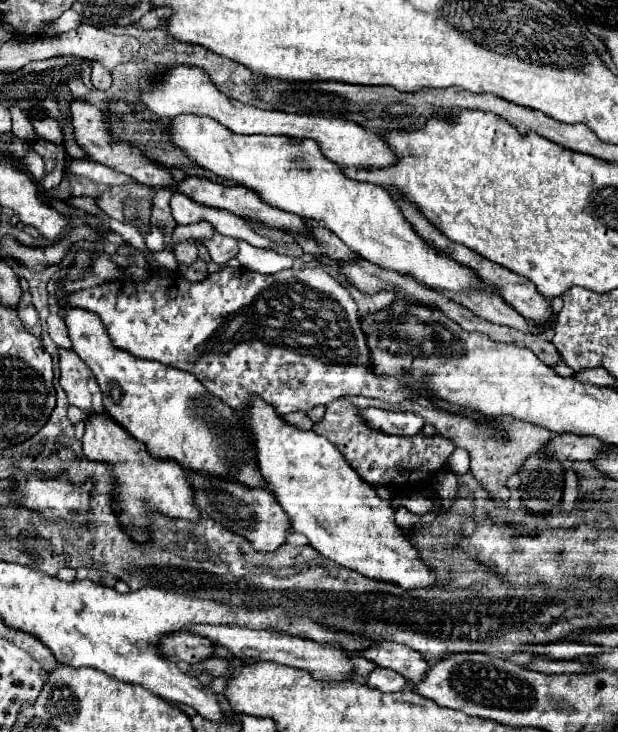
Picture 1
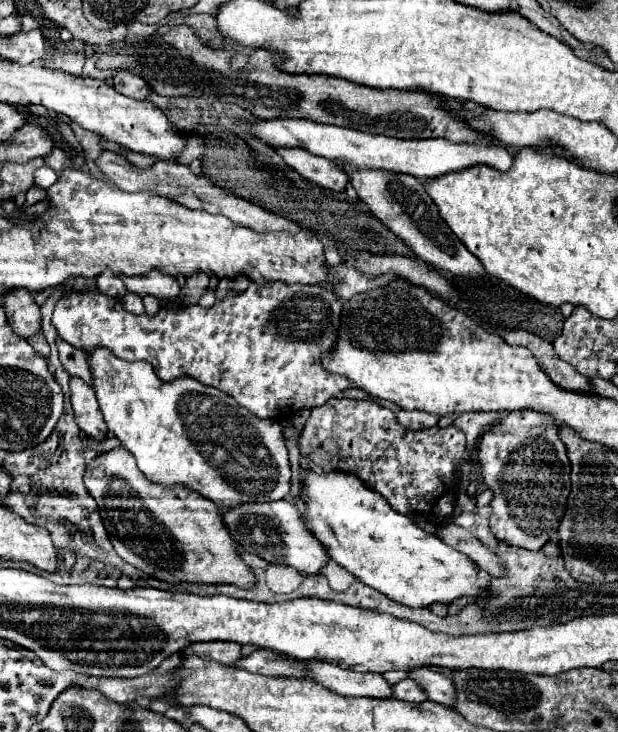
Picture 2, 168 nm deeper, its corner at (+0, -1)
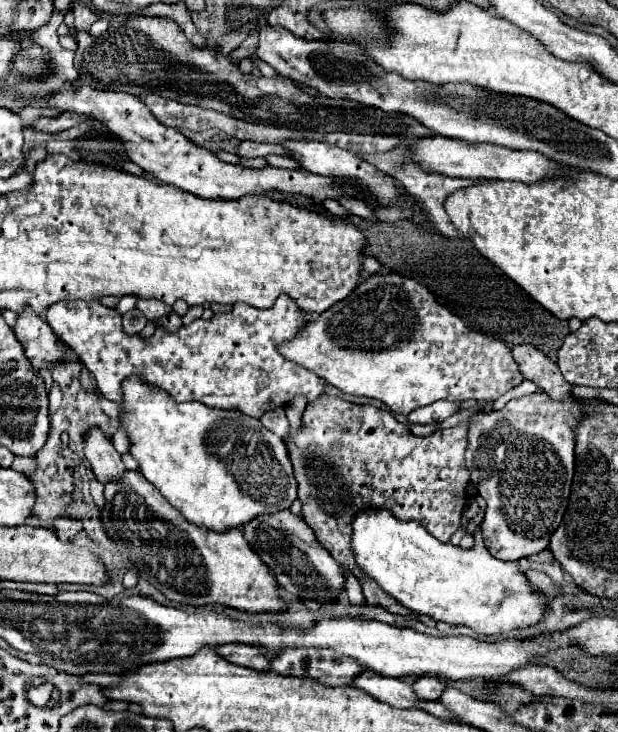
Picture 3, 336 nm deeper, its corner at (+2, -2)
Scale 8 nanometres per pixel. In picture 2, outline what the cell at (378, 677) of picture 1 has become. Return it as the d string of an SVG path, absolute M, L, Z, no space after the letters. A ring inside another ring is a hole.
M403 680L399 684L393 686L393 694L399 700L407 700L407 702L425 702L425 690L415 682L415 680Z

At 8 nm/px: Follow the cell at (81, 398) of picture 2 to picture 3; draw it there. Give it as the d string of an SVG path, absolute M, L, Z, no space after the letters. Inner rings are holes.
M89 427L85 431L83 447L85 447L85 457L91 465L91 471L101 483L105 483L107 479L123 477L125 465L121 461L121 455L115 451L113 443L99 427Z

